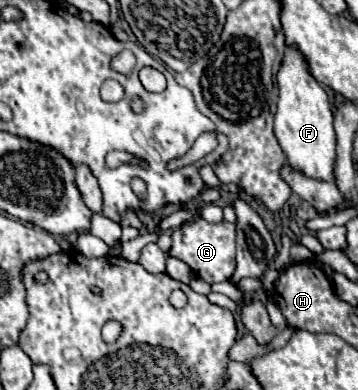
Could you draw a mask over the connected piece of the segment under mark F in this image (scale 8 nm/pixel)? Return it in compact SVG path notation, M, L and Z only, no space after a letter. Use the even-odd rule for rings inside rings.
M286 47L286 57L282 69L278 71L278 111L274 121L274 133L284 149L288 163L294 171L304 177L312 177L318 181L334 183L334 165L336 165L336 135L334 135L334 115L328 101L326 91L318 85L318 81L308 73L304 59L296 49Z

